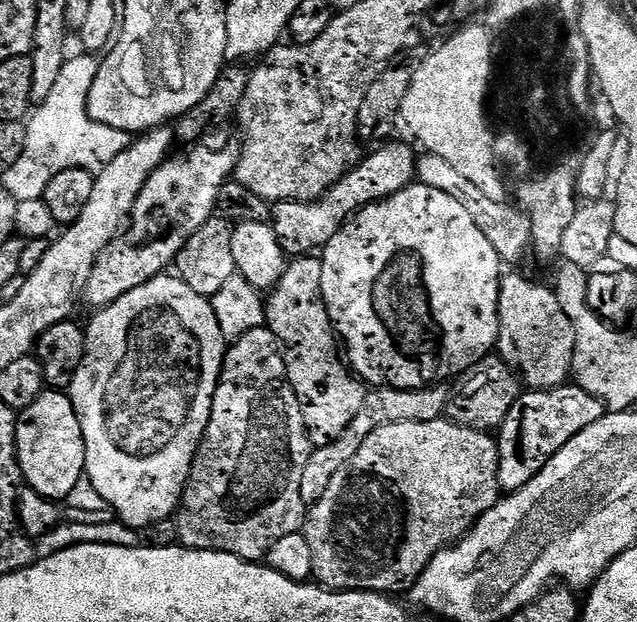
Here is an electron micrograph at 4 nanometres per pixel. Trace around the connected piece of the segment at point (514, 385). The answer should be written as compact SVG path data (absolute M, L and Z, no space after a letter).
M489 356L481 362L476 362L472 365L471 371L465 373L456 384L456 390L454 386L448 395L448 421L485 432L495 431L503 424L510 408L514 408L522 393L520 375L499 356Z

